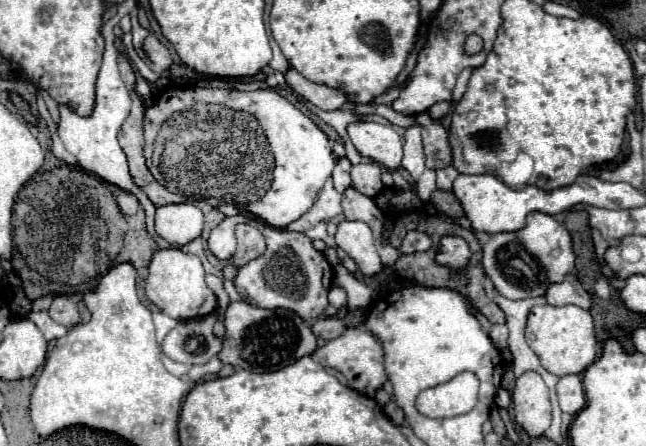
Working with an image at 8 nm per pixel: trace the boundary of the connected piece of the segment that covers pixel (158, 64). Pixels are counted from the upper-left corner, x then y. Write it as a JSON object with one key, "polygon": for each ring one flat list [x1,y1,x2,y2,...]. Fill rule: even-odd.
{"polygon":[[151,32,145,42,143,42,143,50,147,54,147,60,149,60,149,66,155,70,155,72,163,72,171,66,171,54,169,50,157,40,157,36]]}

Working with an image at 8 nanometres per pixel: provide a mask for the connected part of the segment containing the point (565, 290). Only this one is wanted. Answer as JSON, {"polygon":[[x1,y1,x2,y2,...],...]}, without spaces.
{"polygon":[[567,274,563,282,551,284,545,292,545,298,553,306,575,304,575,306,581,306,585,310,589,310,589,306,591,306,591,296,587,294,587,290,583,290,583,286,575,274]]}

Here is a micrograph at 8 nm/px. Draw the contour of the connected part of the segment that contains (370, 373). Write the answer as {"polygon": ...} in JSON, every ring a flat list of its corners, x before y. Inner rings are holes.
{"polygon":[[360,325,356,327,349,327,341,336,335,338,335,340,329,340,325,346,317,348,311,358,319,364,327,364,335,370,339,370,347,382,349,382,349,388,373,398,375,392,379,388,383,388,385,380,387,380,387,374,385,374,385,368,383,368,383,348,379,344,379,340,367,332,367,329]]}

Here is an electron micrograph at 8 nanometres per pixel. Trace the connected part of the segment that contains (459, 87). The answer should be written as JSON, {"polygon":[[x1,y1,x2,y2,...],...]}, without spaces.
{"polygon":[[463,70,457,78,457,84,455,84,455,90,453,90,453,102,459,102,463,98,463,92,465,92,465,86,467,86,467,80,471,76,473,70]]}

